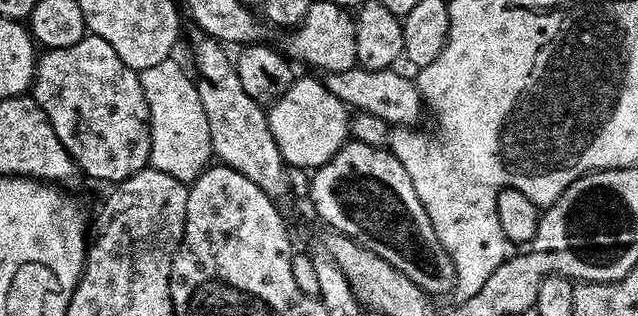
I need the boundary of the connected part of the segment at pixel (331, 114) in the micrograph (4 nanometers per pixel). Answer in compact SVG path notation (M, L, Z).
M297 78L290 89L286 89L284 96L267 108L267 112L270 133L274 133L274 141L289 168L321 167L330 161L330 157L334 157L334 153L338 153L342 144L349 142L349 108L341 99L334 97L334 93L330 93L319 78Z

